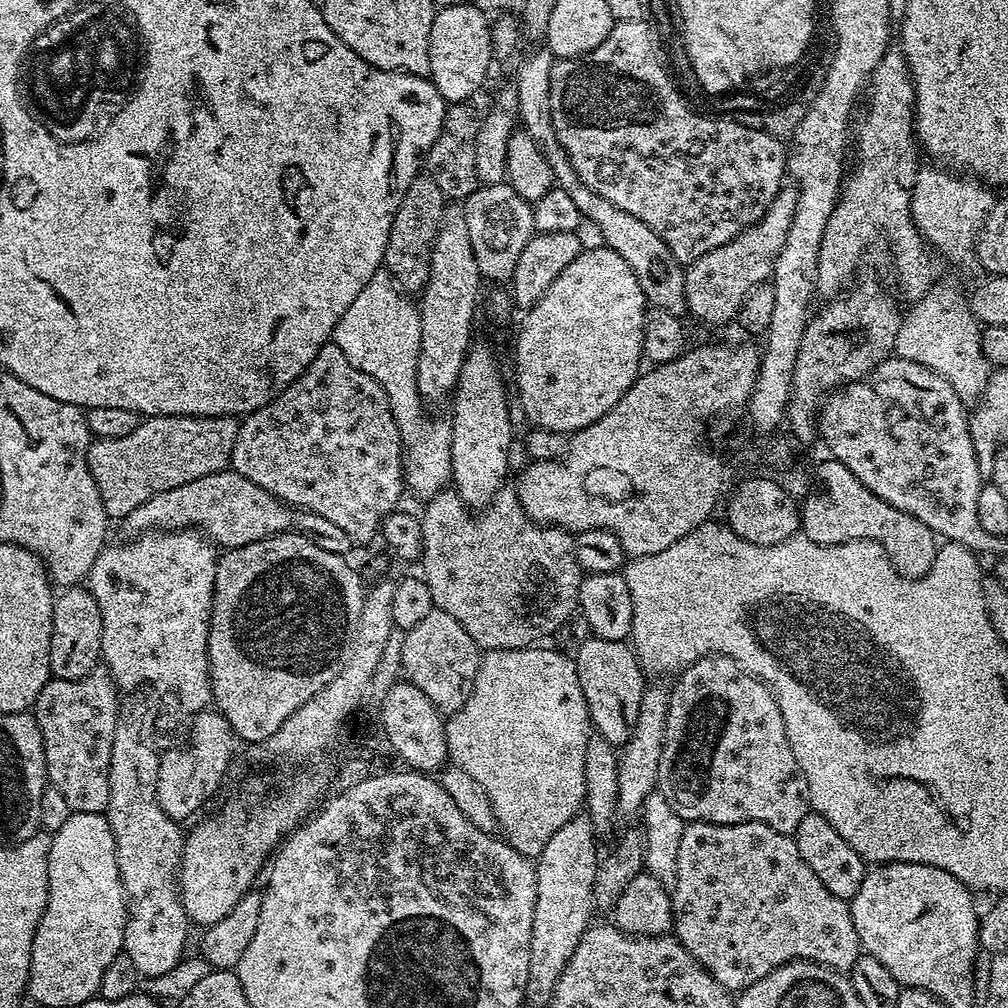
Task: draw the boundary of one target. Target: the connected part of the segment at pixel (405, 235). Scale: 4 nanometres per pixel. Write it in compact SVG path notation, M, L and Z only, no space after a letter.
M421 174L414 178L414 182L410 182L410 187L402 197L402 206L398 206L398 214L394 214L394 226L390 226L390 238L386 238L383 267L405 293L419 294L424 291L430 278L434 238L438 238L445 207L446 197L442 190L438 190L438 182L434 182L427 174Z

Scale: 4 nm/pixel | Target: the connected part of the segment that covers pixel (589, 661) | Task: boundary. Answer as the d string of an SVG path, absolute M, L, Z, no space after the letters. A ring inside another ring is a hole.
M589 635L587 639L574 652L574 659L578 686L582 686L582 694L586 698L591 727L595 735L606 738L606 742L622 746L630 734L634 734L634 722L638 722L638 705L646 687L646 673L628 640L611 640L594 635Z

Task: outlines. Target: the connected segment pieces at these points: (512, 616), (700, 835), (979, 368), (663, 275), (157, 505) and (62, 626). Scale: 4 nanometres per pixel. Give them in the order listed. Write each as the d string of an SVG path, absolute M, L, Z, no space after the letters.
M505 486L492 497L491 504L487 508L480 511L472 511L467 504L460 500L460 496L454 490L445 490L436 495L433 500L425 503L424 512L421 513L421 526L423 536L423 550L420 559L420 574L430 589L430 598L433 605L439 611L450 614L450 618L454 618L454 622L458 622L458 626L462 626L462 630L466 630L466 634L470 634L470 638L474 638L474 642L484 652L493 652L494 650L510 650L511 648L531 648L539 645L547 636L552 636L568 619L578 612L580 603L580 581L582 573L578 566L578 558L575 554L576 538L573 533L565 530L565 528L553 528L550 524L538 524L535 520L531 520L526 514L526 510L522 506L522 502L516 497L515 487Z
M751 820L745 824L702 824L692 822L685 827L682 842L678 846L678 862L676 863L676 880L670 885L672 897L672 932L682 946L712 975L718 983L733 994L739 994L754 982L769 976L778 966L788 964L792 960L812 960L815 964L825 964L838 972L847 973L854 966L854 962L862 955L858 930L854 930L854 918L849 901L834 898L826 886L806 866L802 854L798 854L795 839L787 832L779 832L765 824Z
M937 286L915 301L911 308L909 314L907 312L900 321L895 355L901 356L906 362L918 362L926 366L926 370L934 370L938 378L946 378L946 382L954 386L954 394L958 394L958 398L965 406L975 405L984 394L994 369L988 363L986 354L982 354L982 325L972 312L969 301L965 297L963 300L952 288Z
M546 46L537 48L540 49L530 53L516 68L514 87L518 94L518 120L519 123L524 123L521 124L523 131L528 132L530 138L534 138L538 150L542 150L542 158L546 158L546 163L550 166L553 181L559 188L566 190L566 194L570 194L570 199L578 205L581 217L587 223L589 220L600 231L600 236L604 239L601 241L607 247L613 248L624 259L626 266L630 266L630 270L638 278L638 286L642 286L645 301L653 308L683 317L688 312L685 265L680 264L678 258L674 258L670 246L666 246L666 242L662 242L662 238L658 238L658 234L654 234L654 230L650 230L646 222L634 218L634 214L618 210L618 206L590 190L590 186L586 186L582 178L578 178L562 142L558 142L554 118L550 114L550 70L554 57Z
M231 470L206 474L206 478L194 478L194 482L174 486L174 490L162 490L162 494L146 498L142 506L130 510L122 521L122 527L128 534L178 532L182 528L190 528L207 536L213 545L224 550L262 542L289 531L293 524L294 512L289 505L262 490L262 486L254 486L250 478L242 478L242 474Z
M84 586L65 588L52 601L52 633L50 634L50 673L58 680L77 680L90 674L101 663L102 614L98 614L98 602Z

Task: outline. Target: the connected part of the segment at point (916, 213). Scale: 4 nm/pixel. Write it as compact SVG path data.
M924 166L916 173L916 181L912 187L912 221L925 240L947 263L949 260L952 264L971 265L976 251L976 237L980 234L980 227L986 222L986 214L990 214L990 210L995 206L997 197L992 196L993 189L989 185L971 175L957 174L944 166L932 167L936 168Z

